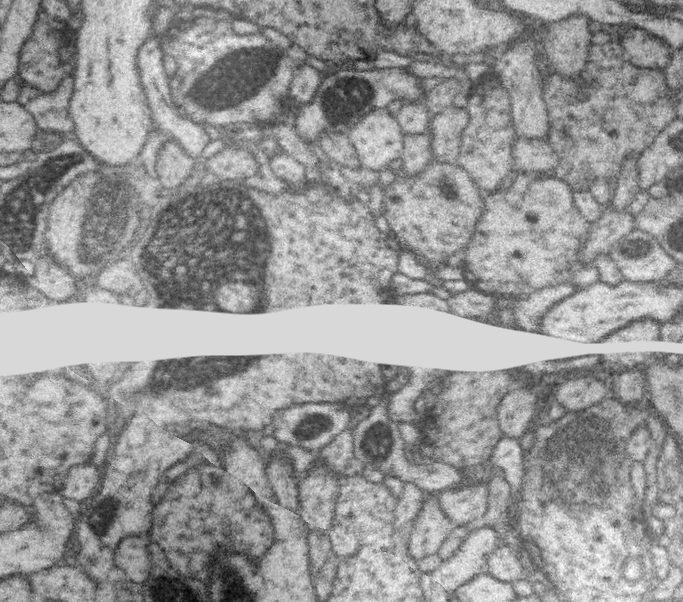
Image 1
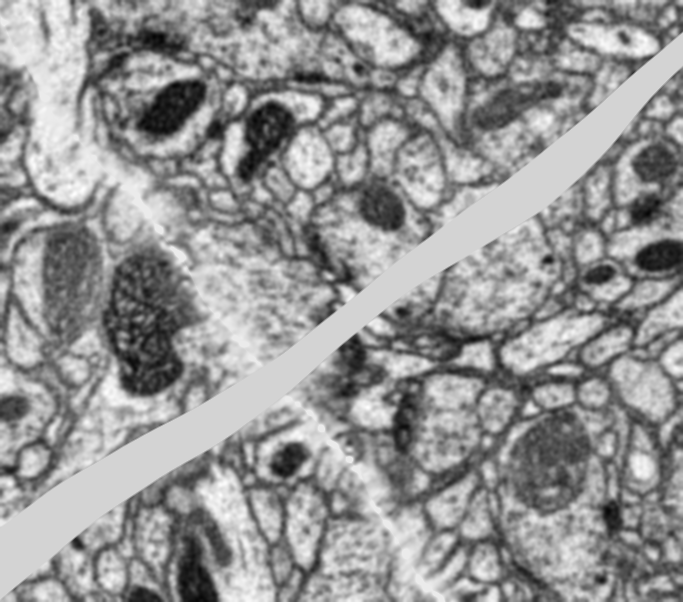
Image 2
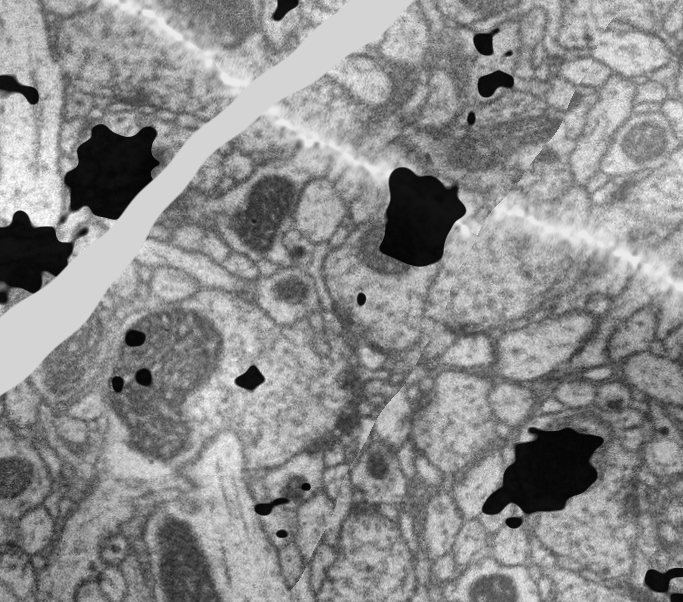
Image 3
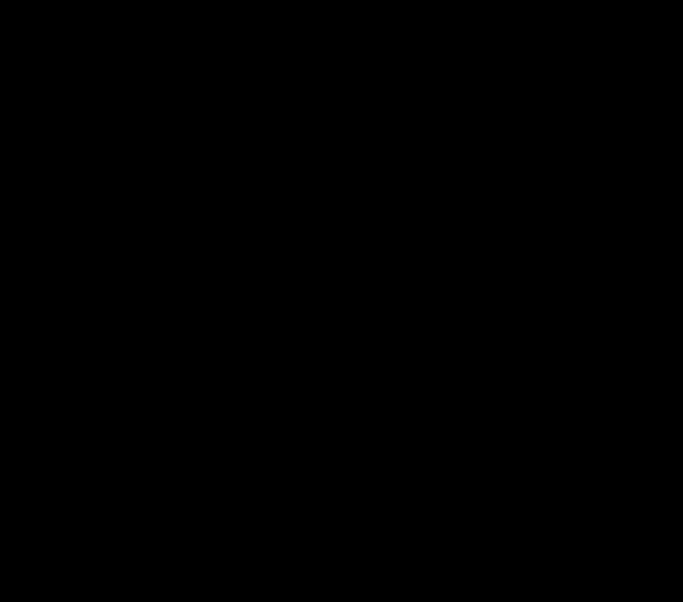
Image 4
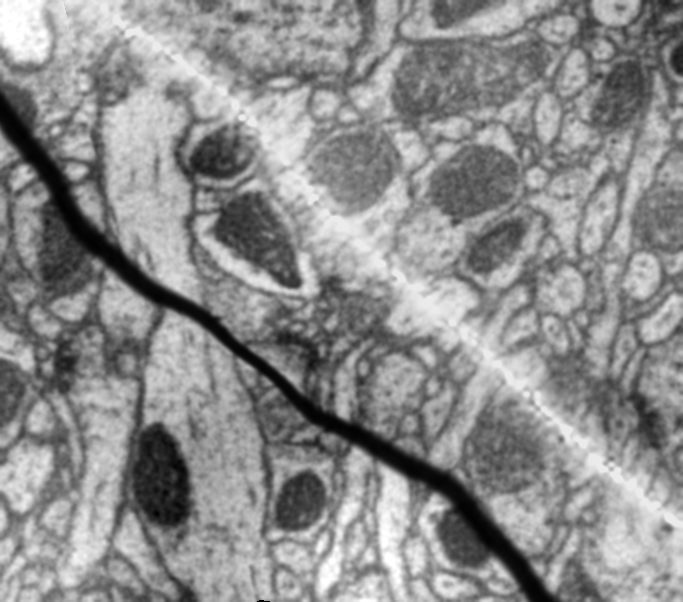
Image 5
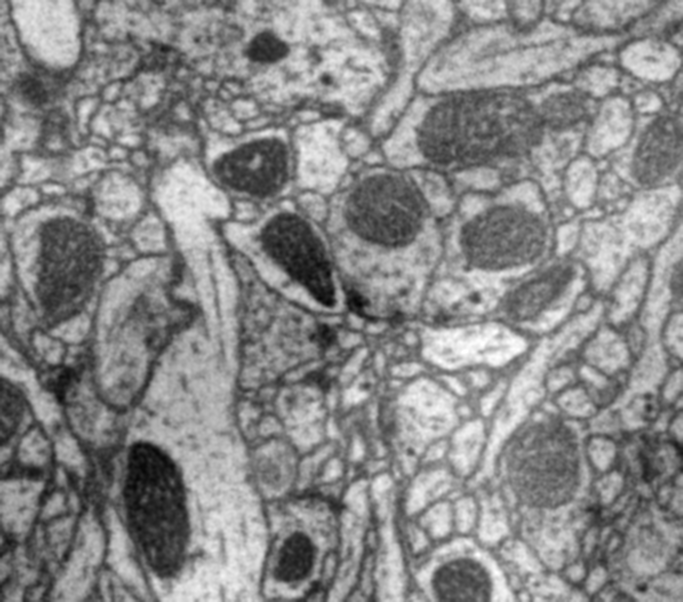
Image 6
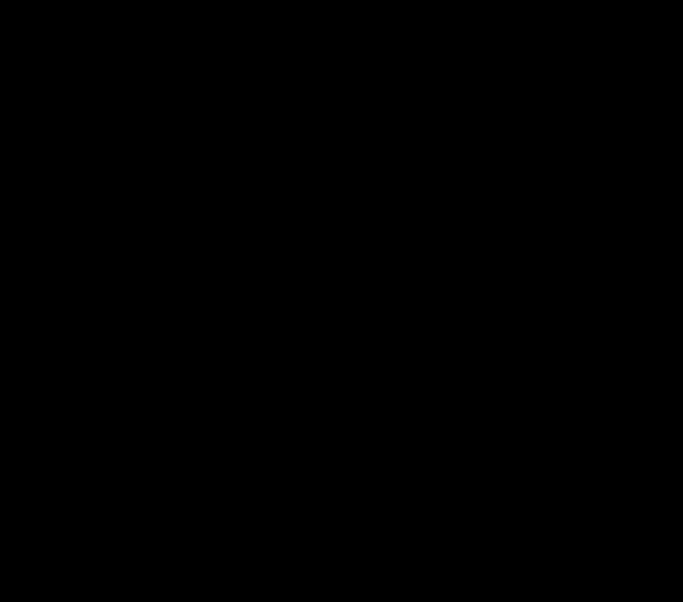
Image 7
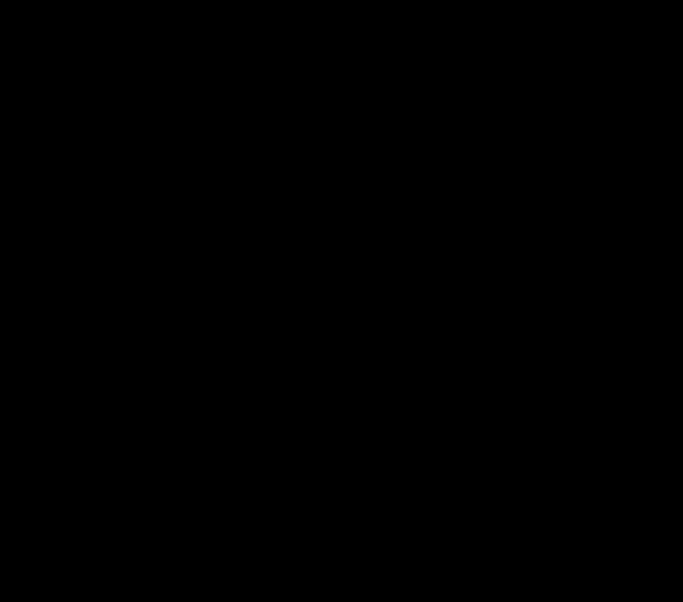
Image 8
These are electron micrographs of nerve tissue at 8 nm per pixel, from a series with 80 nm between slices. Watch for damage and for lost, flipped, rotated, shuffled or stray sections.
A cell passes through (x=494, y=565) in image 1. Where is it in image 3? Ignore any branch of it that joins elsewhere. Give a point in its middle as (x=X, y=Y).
(x=512, y=542)

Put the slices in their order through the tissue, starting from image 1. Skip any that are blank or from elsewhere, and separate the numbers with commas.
1, 2, 3, 6, 5

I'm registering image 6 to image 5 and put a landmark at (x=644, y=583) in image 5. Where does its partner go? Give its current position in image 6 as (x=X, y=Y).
(x=663, y=594)

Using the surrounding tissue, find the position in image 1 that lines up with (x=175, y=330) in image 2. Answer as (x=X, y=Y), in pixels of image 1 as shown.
(x=222, y=280)

